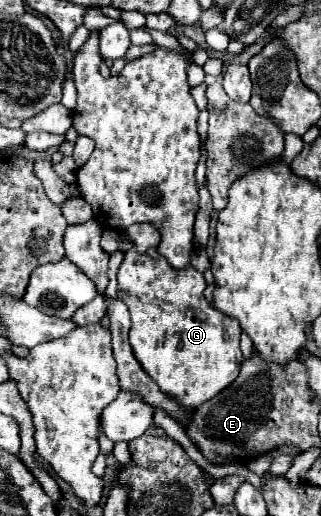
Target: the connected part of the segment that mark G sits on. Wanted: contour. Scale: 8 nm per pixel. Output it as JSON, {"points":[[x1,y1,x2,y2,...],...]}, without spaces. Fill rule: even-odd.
{"points":[[133,248,127,250,123,264,117,272,119,290,117,296,129,306,131,312,131,332,129,342,135,358,143,366,143,370,157,382,159,390,173,400,177,400,185,408,197,408,203,402,211,400,223,388,227,388,239,376,243,354,239,348,241,326,233,316,227,316,213,308,205,296,205,278,195,268,183,268,183,272,171,268,167,260,151,248,151,252,139,254]]}

